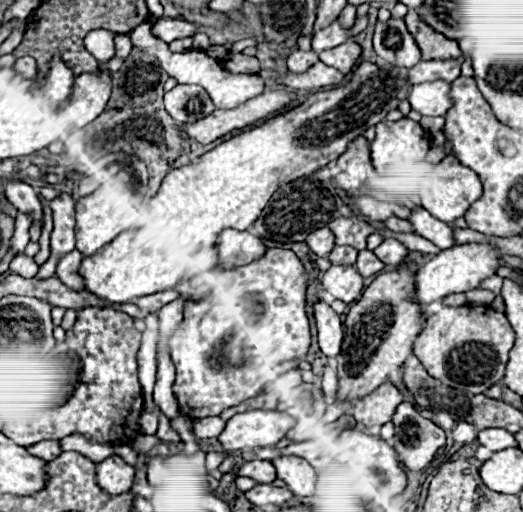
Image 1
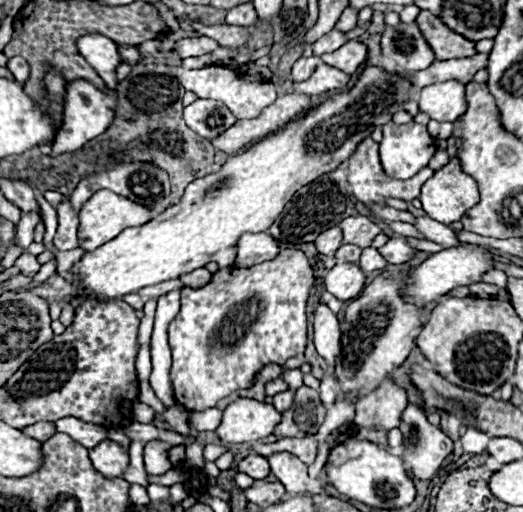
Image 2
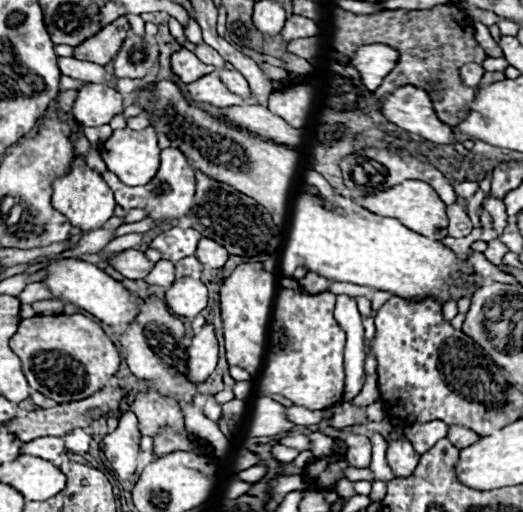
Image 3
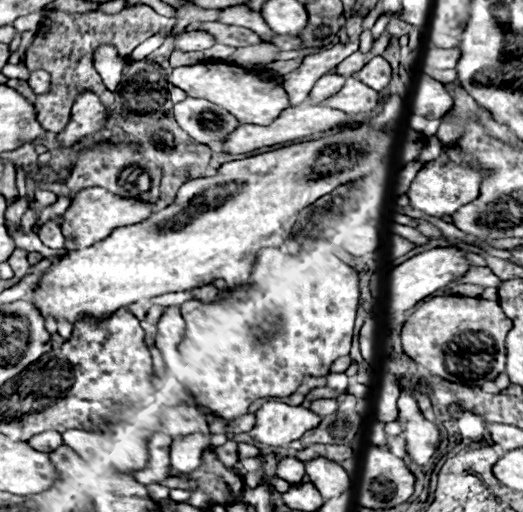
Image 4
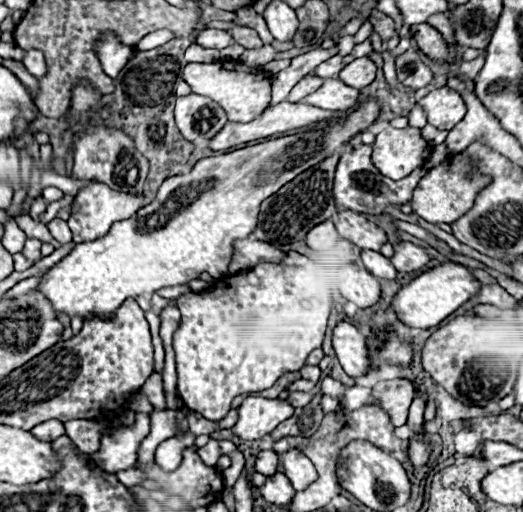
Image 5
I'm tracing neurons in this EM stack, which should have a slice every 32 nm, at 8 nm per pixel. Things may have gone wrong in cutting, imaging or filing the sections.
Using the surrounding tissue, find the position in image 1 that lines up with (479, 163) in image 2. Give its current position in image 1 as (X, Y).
(479, 154)

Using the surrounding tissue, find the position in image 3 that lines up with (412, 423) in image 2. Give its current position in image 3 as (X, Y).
(132, 430)

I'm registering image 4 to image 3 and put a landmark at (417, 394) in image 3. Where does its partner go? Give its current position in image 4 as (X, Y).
(98, 407)

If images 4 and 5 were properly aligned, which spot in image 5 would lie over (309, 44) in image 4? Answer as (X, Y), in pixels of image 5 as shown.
(297, 46)

